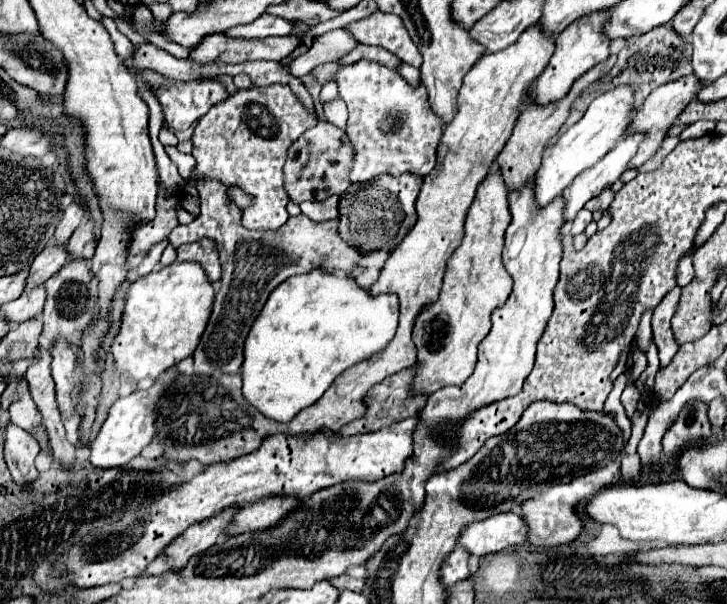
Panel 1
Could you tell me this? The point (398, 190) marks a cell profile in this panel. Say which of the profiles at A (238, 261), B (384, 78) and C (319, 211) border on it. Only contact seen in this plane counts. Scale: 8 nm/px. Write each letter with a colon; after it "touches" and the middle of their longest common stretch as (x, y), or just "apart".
A: touches (345, 240)
B: touches (389, 175)
C: touches (337, 206)

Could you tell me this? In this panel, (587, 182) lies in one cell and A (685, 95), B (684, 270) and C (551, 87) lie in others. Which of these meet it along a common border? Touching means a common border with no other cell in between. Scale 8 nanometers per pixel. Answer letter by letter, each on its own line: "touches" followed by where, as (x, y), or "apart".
A: touches (640, 145)
B: apart
C: apart

